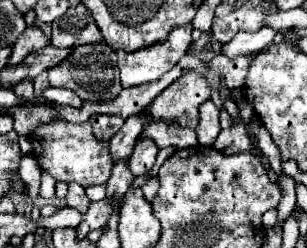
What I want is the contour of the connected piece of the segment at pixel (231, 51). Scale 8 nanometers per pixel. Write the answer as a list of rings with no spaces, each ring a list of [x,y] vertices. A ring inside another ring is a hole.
[[[263,26],[261,32],[257,32],[257,34],[255,32],[251,32],[251,34],[239,32],[239,36],[235,36],[231,42],[221,46],[221,54],[231,60],[237,56],[251,56],[257,50],[265,48],[273,40],[273,36],[275,36],[275,30],[271,30],[267,26]]]

